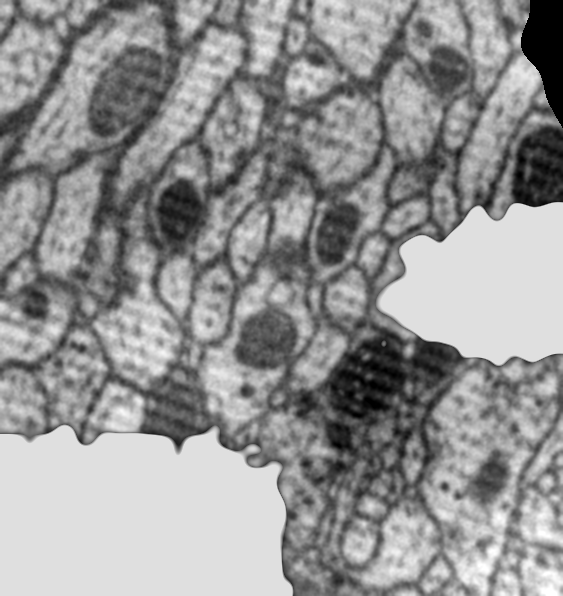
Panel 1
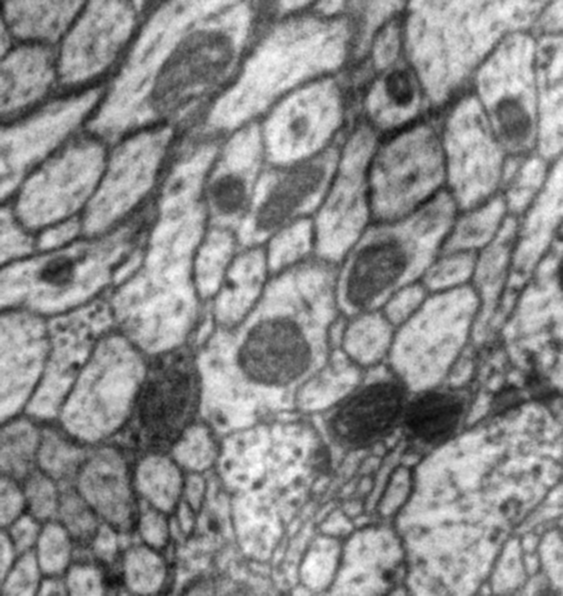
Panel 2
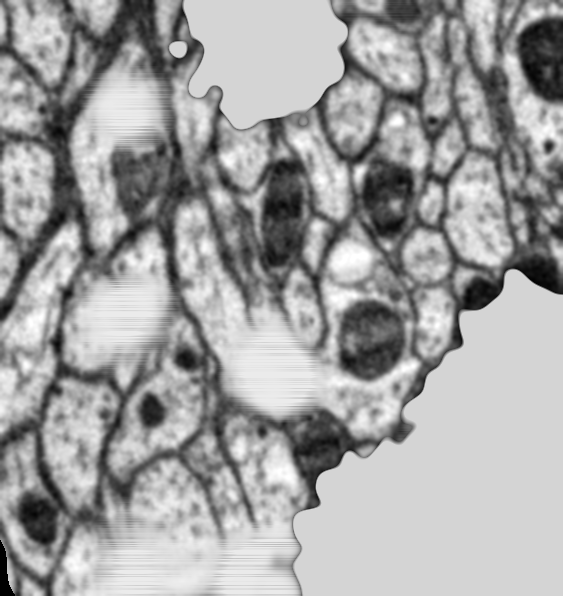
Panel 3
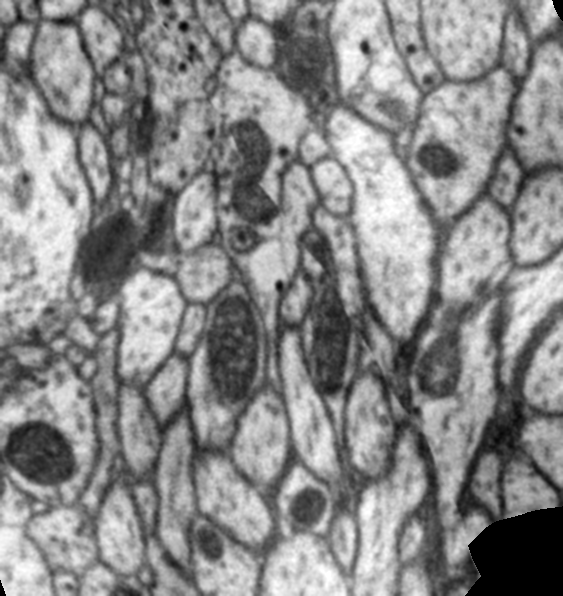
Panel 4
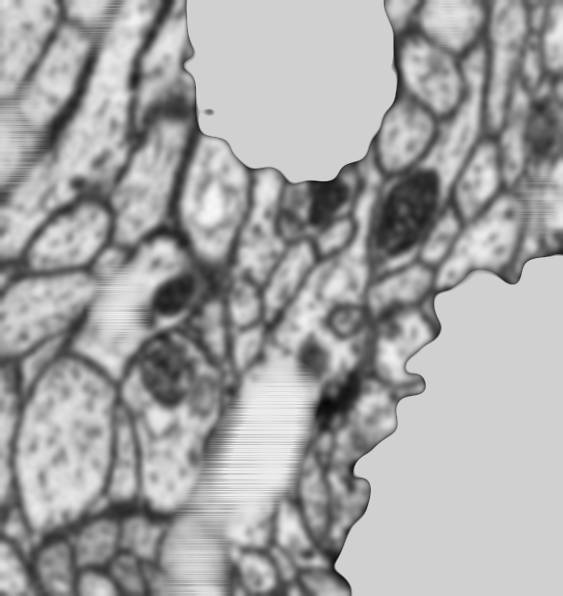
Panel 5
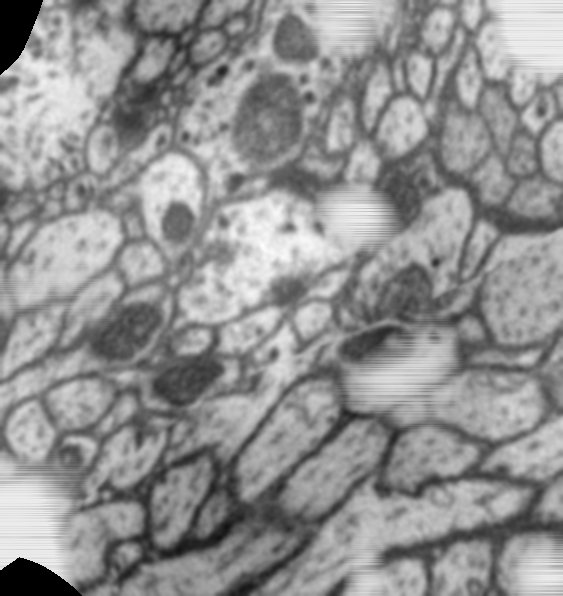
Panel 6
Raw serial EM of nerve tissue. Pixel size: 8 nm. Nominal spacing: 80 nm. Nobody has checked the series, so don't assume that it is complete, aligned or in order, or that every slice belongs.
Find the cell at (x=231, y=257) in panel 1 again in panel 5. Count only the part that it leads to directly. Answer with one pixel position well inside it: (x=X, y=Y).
(x=337, y=236)

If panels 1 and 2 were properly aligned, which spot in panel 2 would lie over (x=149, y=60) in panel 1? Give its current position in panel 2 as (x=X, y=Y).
(x=213, y=49)

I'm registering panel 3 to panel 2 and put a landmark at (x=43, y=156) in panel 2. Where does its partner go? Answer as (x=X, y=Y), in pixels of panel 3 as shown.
(x=57, y=322)

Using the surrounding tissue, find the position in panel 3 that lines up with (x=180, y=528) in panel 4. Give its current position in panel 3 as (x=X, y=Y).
(x=427, y=9)

